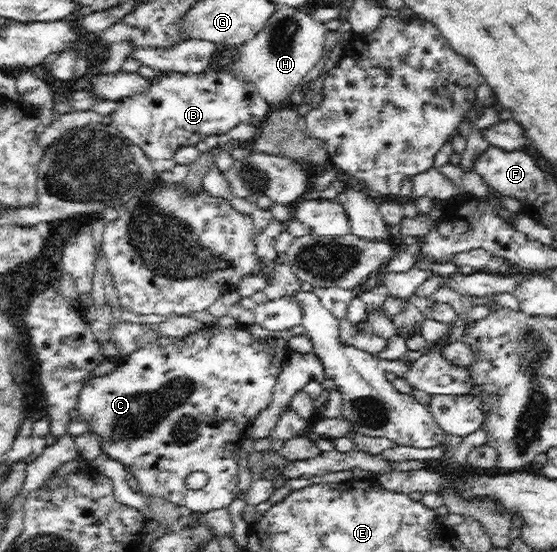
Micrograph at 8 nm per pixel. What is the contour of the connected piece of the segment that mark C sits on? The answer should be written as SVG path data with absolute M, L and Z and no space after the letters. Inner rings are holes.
M240 323L231 326L203 327L184 337L159 337L141 343L138 350L123 358L113 370L103 376L87 380L78 394L75 406L76 418L89 424L89 428L101 439L104 454L121 461L129 468L139 482L143 494L168 496L181 508L189 507L201 513L227 508L237 500L243 500L246 494L239 488L236 460L209 460L211 452L221 448L215 444L209 446L207 436L197 434L197 424L211 424L211 418L229 418L237 416L241 422L253 420L269 409L273 404L281 370L293 352L313 352L313 340L307 334L295 336L290 329L269 330L255 323L243 326ZM193 472L205 472L208 482L199 490L192 490L187 485L187 476Z

